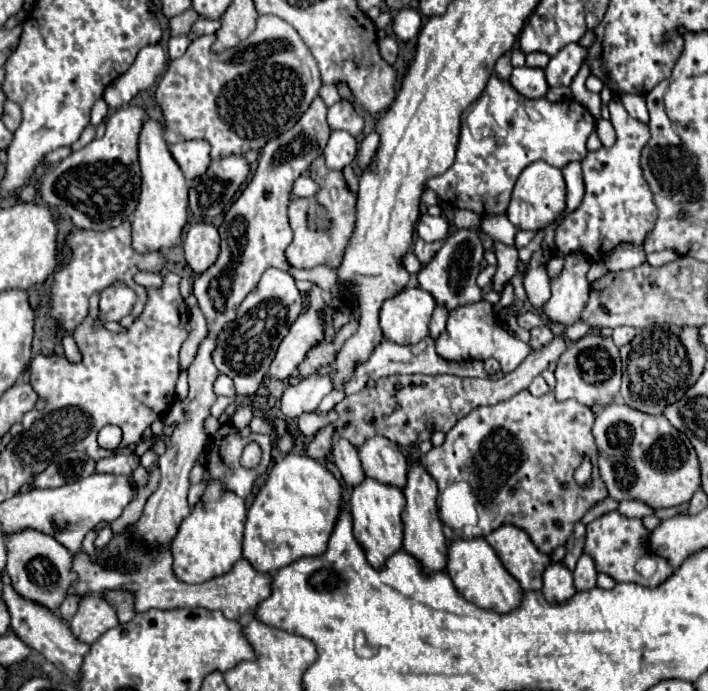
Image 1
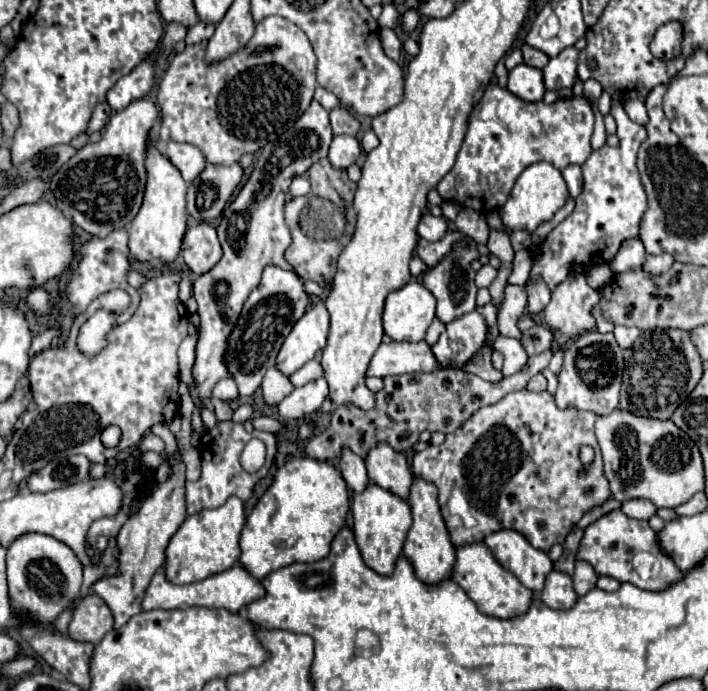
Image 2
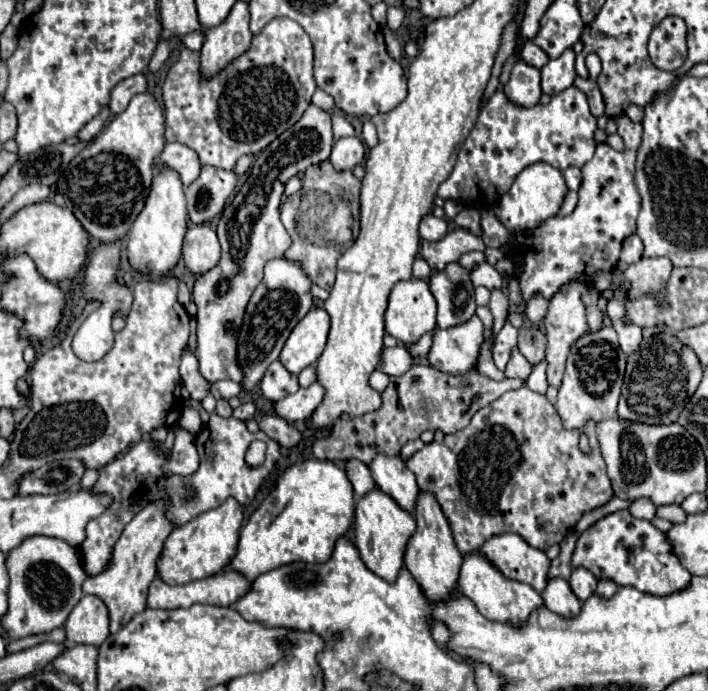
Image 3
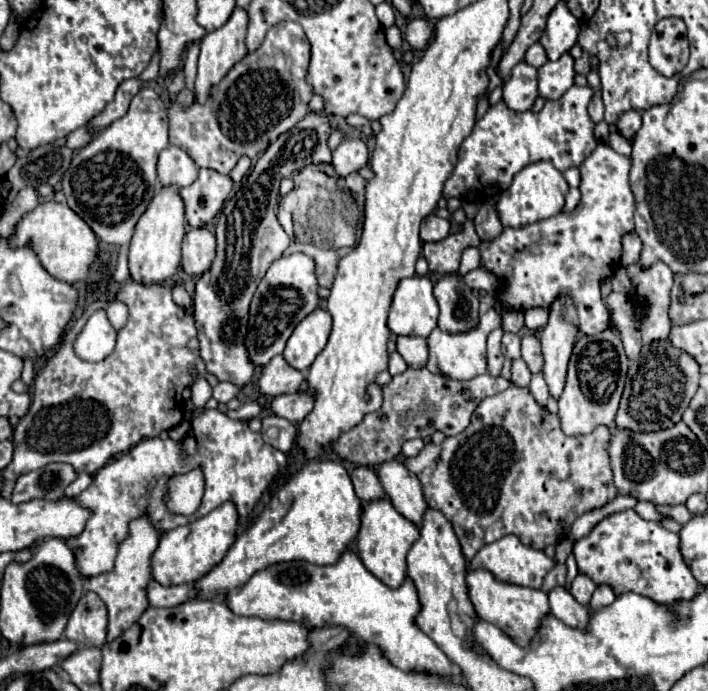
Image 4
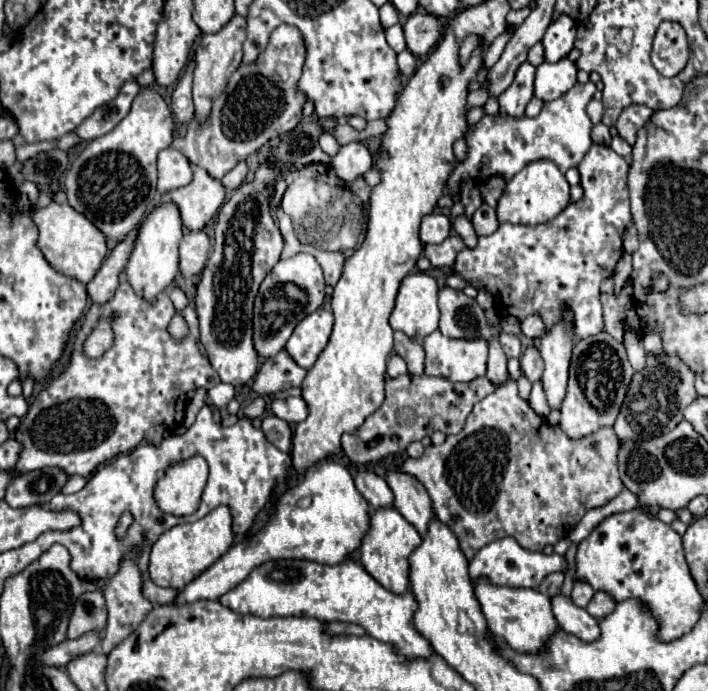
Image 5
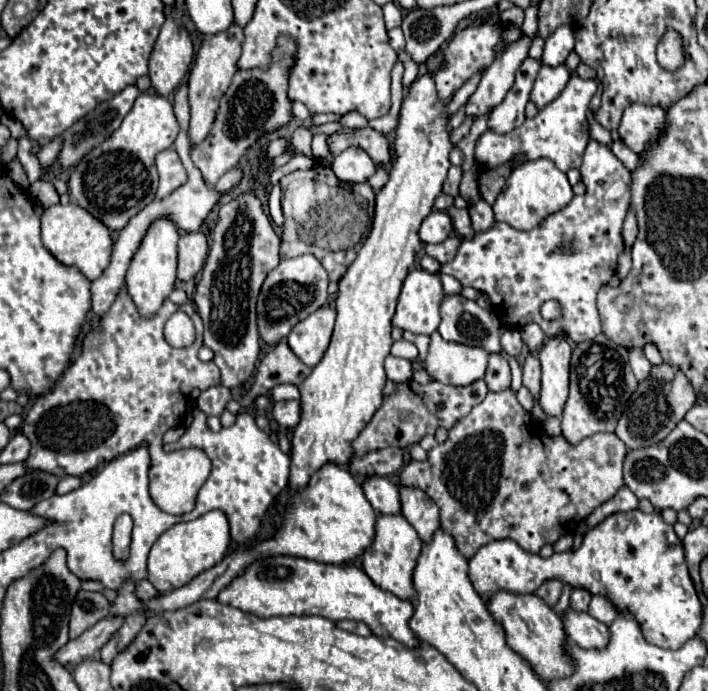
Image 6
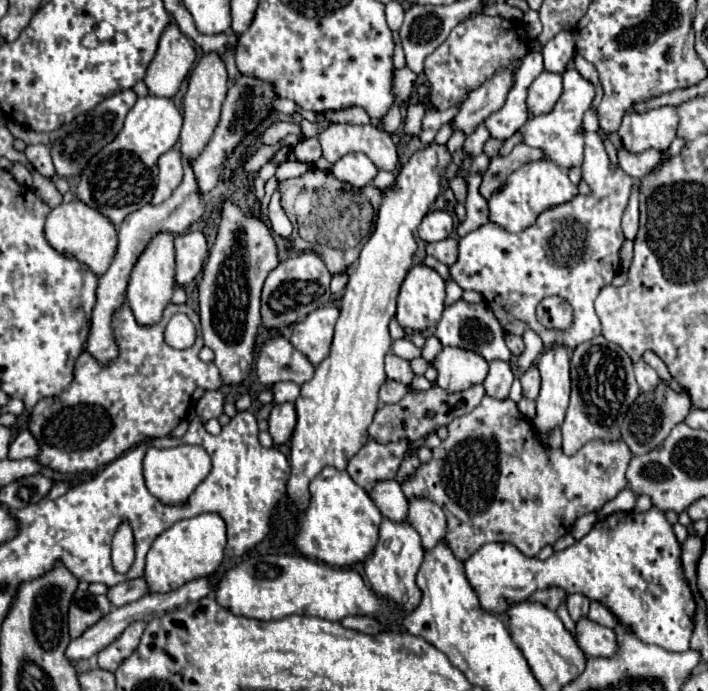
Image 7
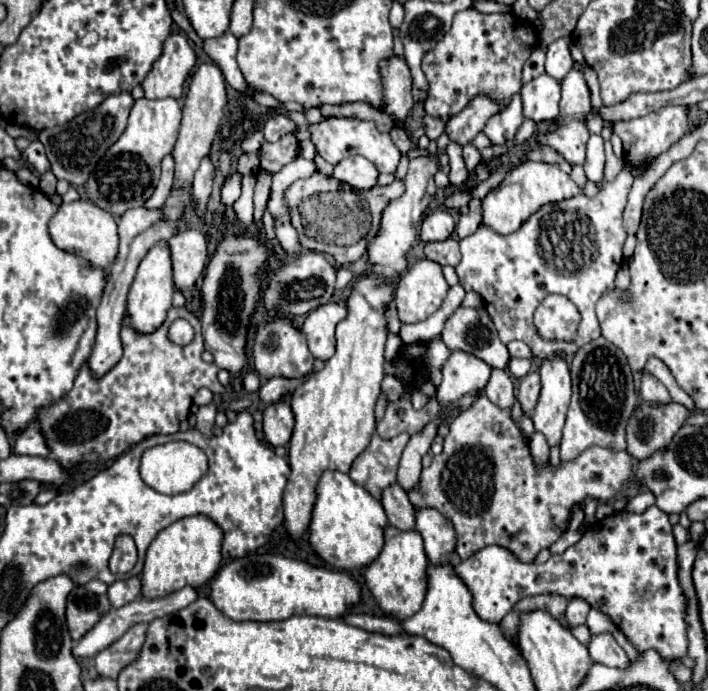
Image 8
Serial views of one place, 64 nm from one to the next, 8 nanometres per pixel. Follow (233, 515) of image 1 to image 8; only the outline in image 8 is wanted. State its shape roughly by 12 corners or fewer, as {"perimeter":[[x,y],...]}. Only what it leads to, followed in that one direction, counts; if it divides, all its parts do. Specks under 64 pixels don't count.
{"perimeter":[[206,516],[160,530],[146,552],[140,598],[200,590],[222,560]]}

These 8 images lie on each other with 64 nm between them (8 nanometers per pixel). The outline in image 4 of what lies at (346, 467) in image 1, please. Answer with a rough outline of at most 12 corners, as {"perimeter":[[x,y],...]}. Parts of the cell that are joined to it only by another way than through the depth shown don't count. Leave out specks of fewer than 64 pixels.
{"perimeter":[[358,466],[352,474],[356,496],[364,502],[386,496],[376,472]]}

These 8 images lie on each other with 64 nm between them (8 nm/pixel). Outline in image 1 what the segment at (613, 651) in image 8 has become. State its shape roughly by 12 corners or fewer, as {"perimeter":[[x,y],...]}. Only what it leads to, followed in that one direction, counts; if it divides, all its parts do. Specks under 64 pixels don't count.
{"perimeter":[[560,562],[544,572],[542,594],[566,604],[576,594],[572,572]]}

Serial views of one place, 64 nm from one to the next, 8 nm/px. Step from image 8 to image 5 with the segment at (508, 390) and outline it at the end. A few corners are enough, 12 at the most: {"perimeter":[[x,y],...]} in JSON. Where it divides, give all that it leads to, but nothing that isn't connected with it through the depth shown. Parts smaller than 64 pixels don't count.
{"perimeter":[[498,338],[492,340],[486,378],[502,386],[508,382],[506,356]]}

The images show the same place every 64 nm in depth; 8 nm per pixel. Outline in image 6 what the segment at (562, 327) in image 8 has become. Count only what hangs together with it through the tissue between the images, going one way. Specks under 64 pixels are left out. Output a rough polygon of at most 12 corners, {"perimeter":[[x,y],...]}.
{"perimeter":[[556,300],[540,306],[544,320],[562,318],[562,306]]}

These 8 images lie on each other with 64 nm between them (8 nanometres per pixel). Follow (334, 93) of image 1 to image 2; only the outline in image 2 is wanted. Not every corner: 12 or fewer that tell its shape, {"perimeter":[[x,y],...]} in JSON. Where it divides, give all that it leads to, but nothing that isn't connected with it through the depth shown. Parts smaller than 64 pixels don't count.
{"perimeter":[[316,88],[314,100],[326,110],[340,106],[336,96],[324,88]]}

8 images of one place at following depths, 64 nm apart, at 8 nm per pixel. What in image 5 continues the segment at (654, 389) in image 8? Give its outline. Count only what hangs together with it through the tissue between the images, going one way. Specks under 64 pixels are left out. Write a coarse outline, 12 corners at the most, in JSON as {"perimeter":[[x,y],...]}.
{"perimeter":[[624,338],[628,360],[636,372],[646,366],[646,354],[642,348],[642,338]]}

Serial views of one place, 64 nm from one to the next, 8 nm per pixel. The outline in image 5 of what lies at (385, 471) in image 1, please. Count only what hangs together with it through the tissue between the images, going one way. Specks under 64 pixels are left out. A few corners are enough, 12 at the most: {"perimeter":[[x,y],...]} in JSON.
{"perimeter":[[388,470],[394,508],[424,536],[434,520],[426,488]]}

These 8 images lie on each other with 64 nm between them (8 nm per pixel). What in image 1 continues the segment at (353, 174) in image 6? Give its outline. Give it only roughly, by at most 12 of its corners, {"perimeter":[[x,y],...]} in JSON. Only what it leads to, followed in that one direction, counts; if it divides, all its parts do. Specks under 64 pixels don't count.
{"perimeter":[[334,130],[324,158],[328,168],[344,170],[358,154],[358,142]]}

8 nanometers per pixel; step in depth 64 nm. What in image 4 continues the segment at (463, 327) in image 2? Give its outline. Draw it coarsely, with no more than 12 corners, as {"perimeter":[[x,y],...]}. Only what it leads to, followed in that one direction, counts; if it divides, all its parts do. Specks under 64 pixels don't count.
{"perimeter":[[494,310],[466,334],[436,327],[428,336],[428,370],[452,380],[487,373]]}

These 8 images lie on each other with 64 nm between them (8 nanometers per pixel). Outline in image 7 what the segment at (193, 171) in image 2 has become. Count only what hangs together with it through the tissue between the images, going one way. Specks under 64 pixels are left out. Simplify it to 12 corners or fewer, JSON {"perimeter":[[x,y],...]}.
{"perimeter":[[180,154],[160,156],[152,204],[162,204],[182,180]]}

